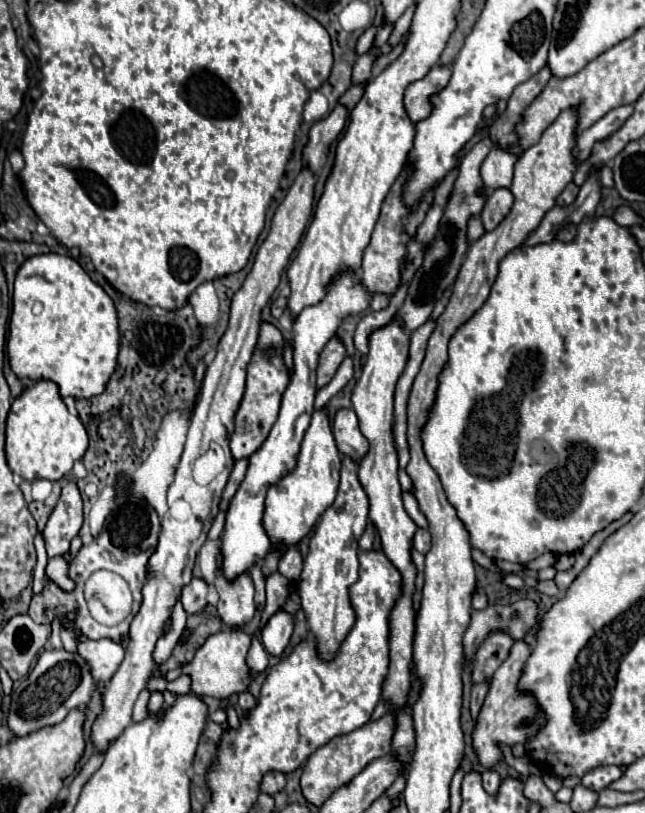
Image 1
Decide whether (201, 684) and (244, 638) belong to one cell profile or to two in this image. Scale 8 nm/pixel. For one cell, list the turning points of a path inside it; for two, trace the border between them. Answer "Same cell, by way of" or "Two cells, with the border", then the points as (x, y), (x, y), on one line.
Same cell, by way of (210, 687), (231, 653)

